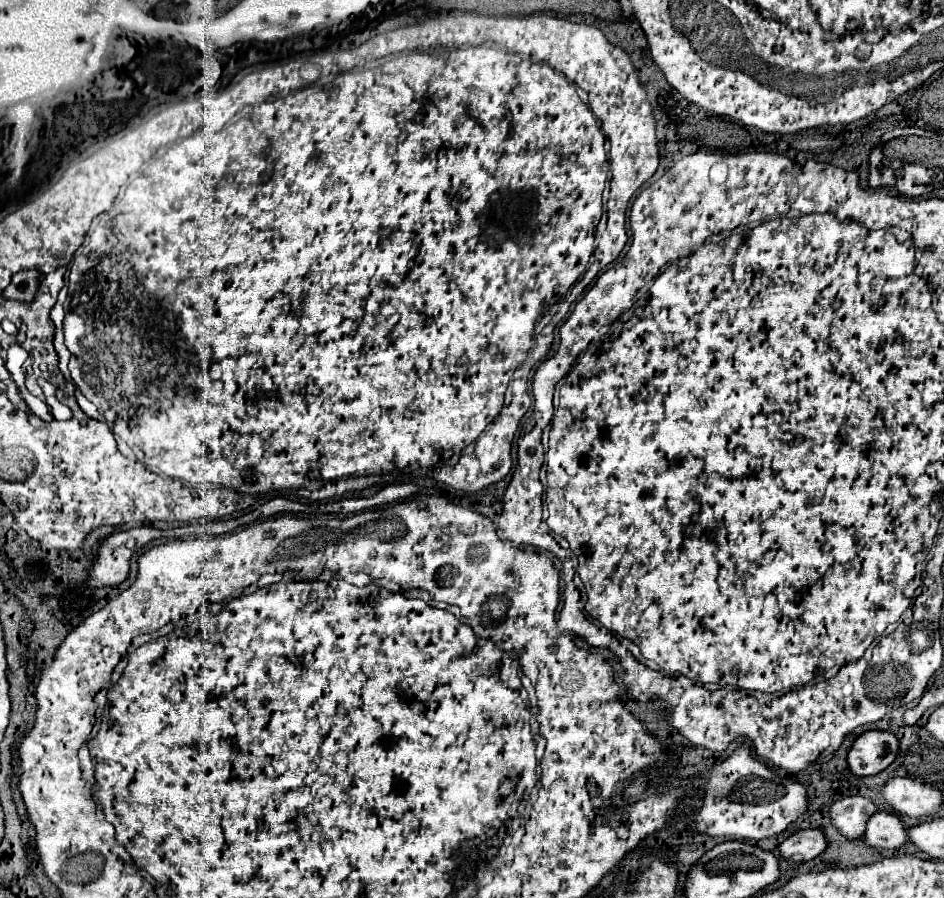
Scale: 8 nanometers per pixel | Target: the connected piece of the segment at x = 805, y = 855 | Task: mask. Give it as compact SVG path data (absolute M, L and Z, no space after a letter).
M798 830L778 844L778 852L792 862L806 862L816 858L826 848L826 838L820 830Z

